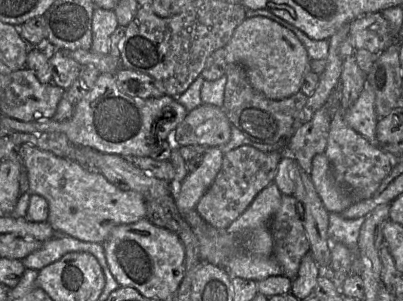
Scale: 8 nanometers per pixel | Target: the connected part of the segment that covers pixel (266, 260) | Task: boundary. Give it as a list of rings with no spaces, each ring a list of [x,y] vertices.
[[[272,182],[260,191],[250,206],[226,228],[228,233],[243,237],[242,248],[246,250],[244,255],[236,255],[228,262],[226,271],[229,276],[259,282],[270,276],[283,275],[281,266],[273,256],[273,238],[269,230],[269,223],[278,211],[281,200],[282,194],[275,182]]]

